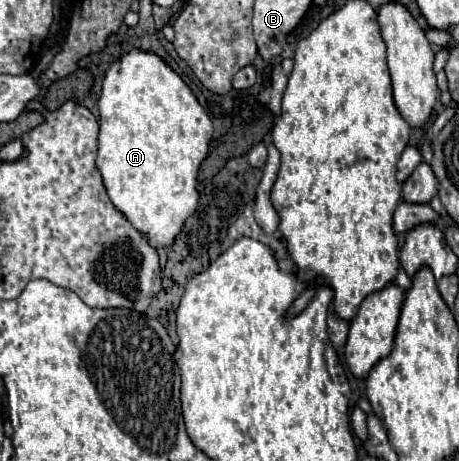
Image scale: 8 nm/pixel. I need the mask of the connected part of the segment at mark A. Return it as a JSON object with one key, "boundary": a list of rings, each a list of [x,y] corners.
{"boundary":[[[133,48],[129,50],[127,54],[123,54],[115,64],[111,64],[111,68],[107,70],[105,78],[103,78],[103,88],[101,88],[101,98],[99,98],[99,152],[97,152],[97,168],[103,176],[103,184],[107,188],[107,194],[111,198],[111,202],[115,204],[115,208],[119,212],[125,214],[125,218],[137,228],[141,230],[149,244],[155,246],[155,248],[161,248],[161,246],[171,246],[175,236],[181,232],[183,228],[183,222],[195,212],[197,208],[197,202],[199,202],[199,194],[195,190],[197,186],[197,172],[199,172],[199,166],[201,162],[205,160],[207,156],[207,150],[209,150],[209,142],[211,142],[211,136],[213,136],[213,124],[207,116],[207,112],[203,110],[203,106],[197,102],[195,94],[189,90],[189,86],[181,80],[181,76],[161,58],[157,56],[155,52],[151,50],[141,50],[141,48]]]}

